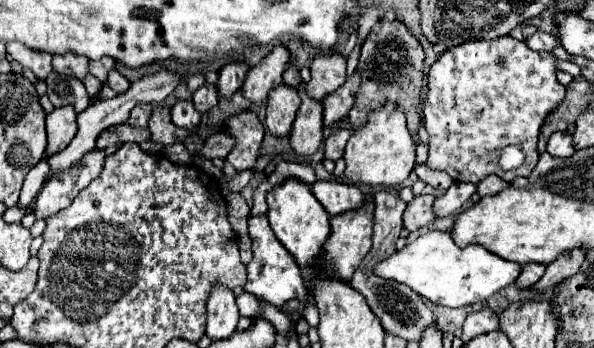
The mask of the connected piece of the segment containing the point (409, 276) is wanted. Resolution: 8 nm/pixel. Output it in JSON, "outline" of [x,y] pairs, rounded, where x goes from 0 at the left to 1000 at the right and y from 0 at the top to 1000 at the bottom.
{"outline":[[[737,661],[700,684],[677,718],[667,718],[660,736],[636,753],[630,770],[633,793],[663,805],[670,816],[687,816],[700,845],[754,885],[778,885],[798,868],[822,862],[828,845],[865,810],[875,782],[875,759],[842,747],[842,736],[801,701],[788,713],[768,713],[768,701],[761,701],[761,678]]]}

